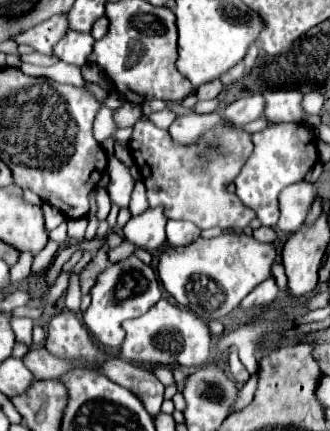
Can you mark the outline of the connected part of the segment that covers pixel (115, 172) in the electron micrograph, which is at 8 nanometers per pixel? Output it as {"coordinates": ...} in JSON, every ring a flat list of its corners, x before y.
{"coordinates":[[109,155,107,173,109,173,109,179,111,179,109,185,107,185,111,203,115,203,117,207,127,207,129,199,131,199,133,185,135,185,133,177,129,175,129,169,115,155]]}

